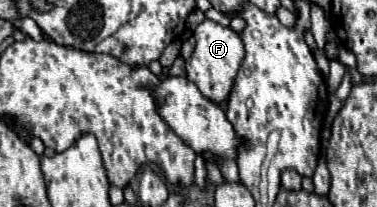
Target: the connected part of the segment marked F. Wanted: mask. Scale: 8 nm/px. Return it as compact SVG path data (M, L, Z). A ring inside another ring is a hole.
M205 19L203 23L199 23L197 29L193 31L193 37L195 37L195 51L187 61L187 79L193 81L209 101L223 103L229 97L233 79L245 57L243 41L237 37L233 29L221 27L211 19Z

